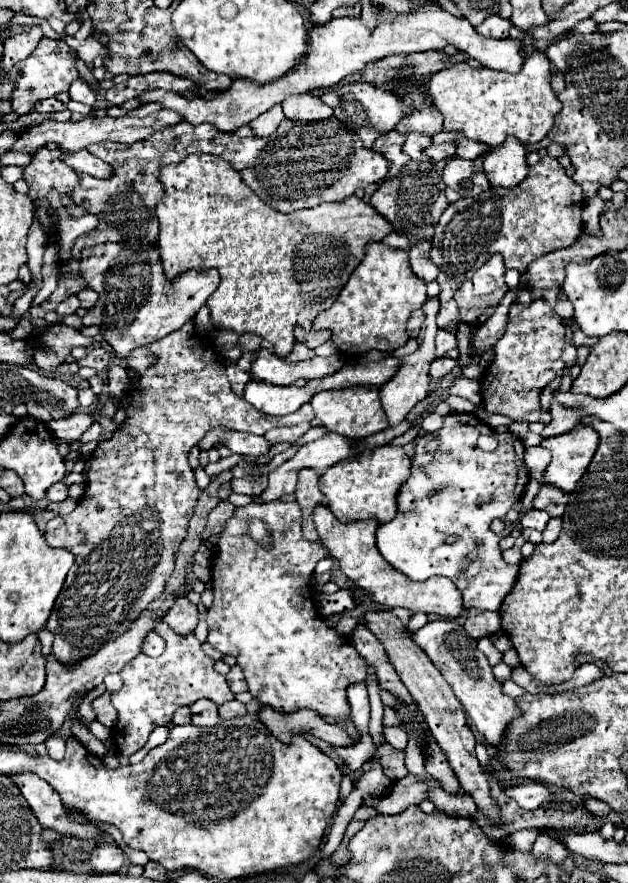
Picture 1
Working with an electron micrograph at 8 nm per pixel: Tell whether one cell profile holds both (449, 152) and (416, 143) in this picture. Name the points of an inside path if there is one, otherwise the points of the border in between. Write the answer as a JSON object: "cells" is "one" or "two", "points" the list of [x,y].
{"cells":"two","points":[[431,160],[430,157],[428,157],[428,155],[425,154],[425,151],[429,146],[431,146],[431,144],[434,141]]}

